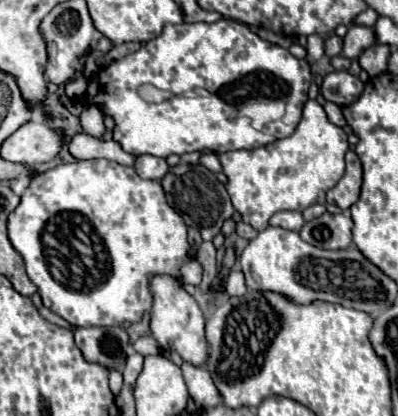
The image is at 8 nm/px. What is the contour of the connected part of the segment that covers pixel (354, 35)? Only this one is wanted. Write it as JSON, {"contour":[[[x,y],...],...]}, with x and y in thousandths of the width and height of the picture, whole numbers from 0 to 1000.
{"contour":[[[882,60],[872,84],[867,84],[867,103],[862,103],[862,137],[872,142],[892,142],[902,137],[922,113],[942,108],[942,75],[937,65],[917,65],[917,60]]]}

